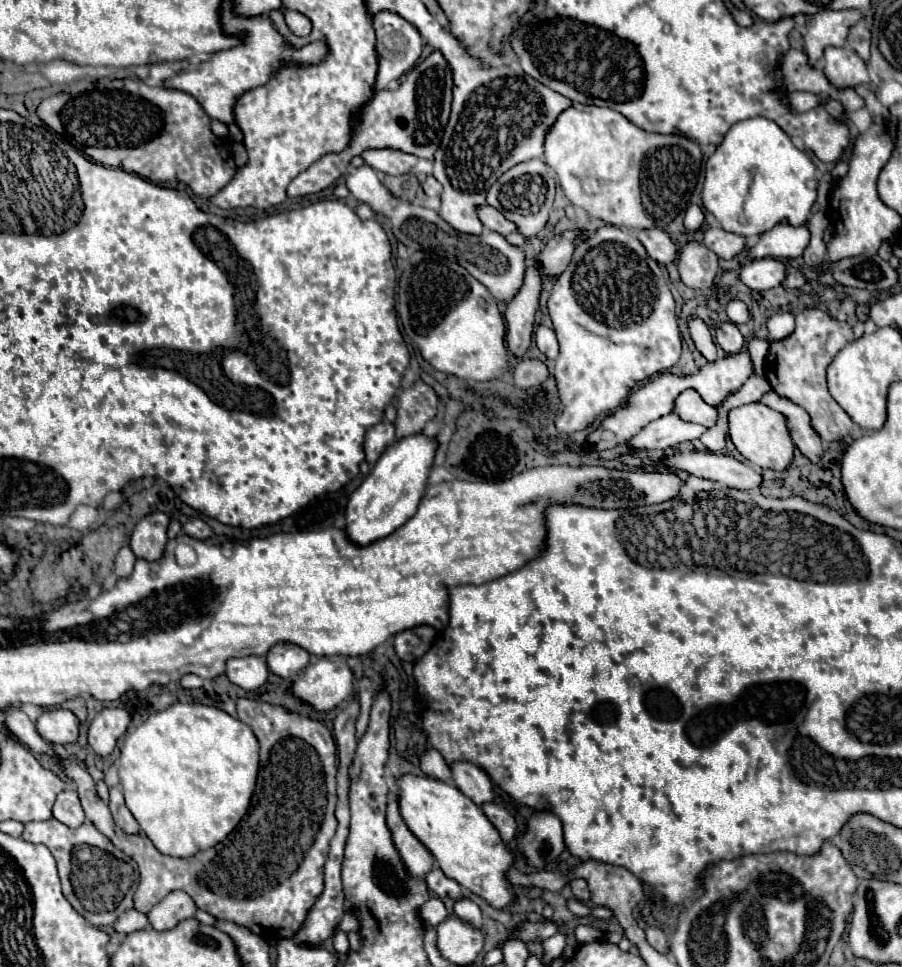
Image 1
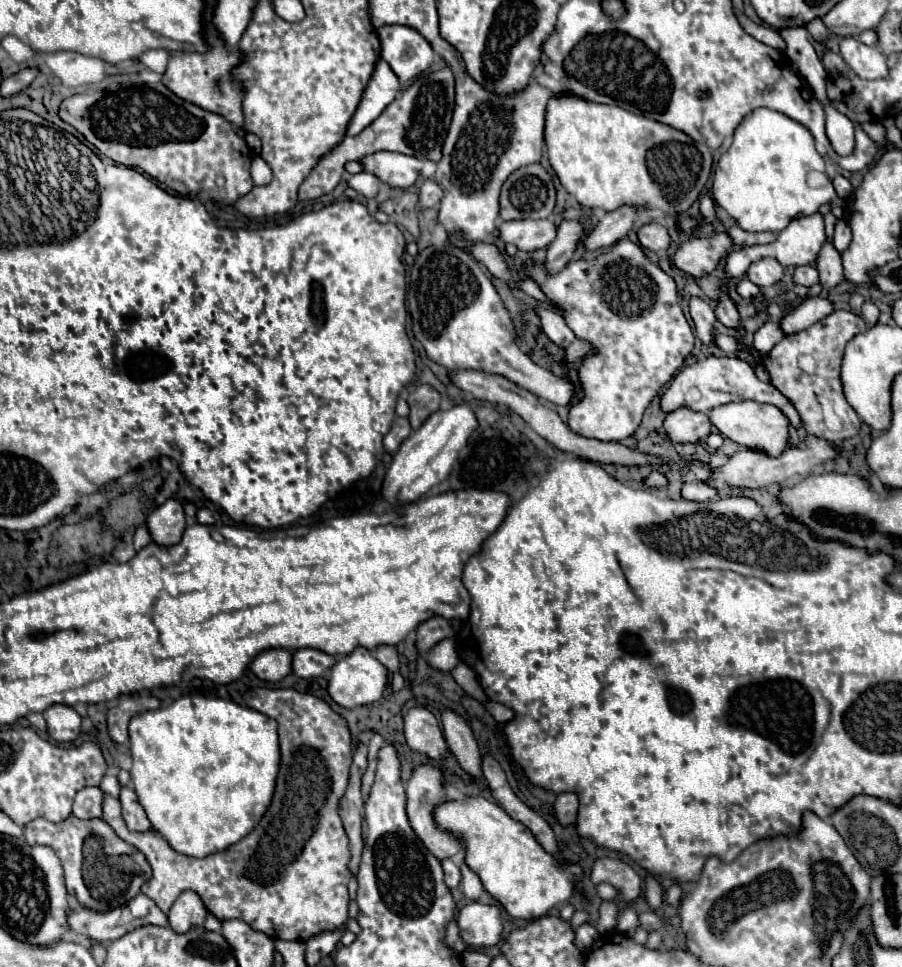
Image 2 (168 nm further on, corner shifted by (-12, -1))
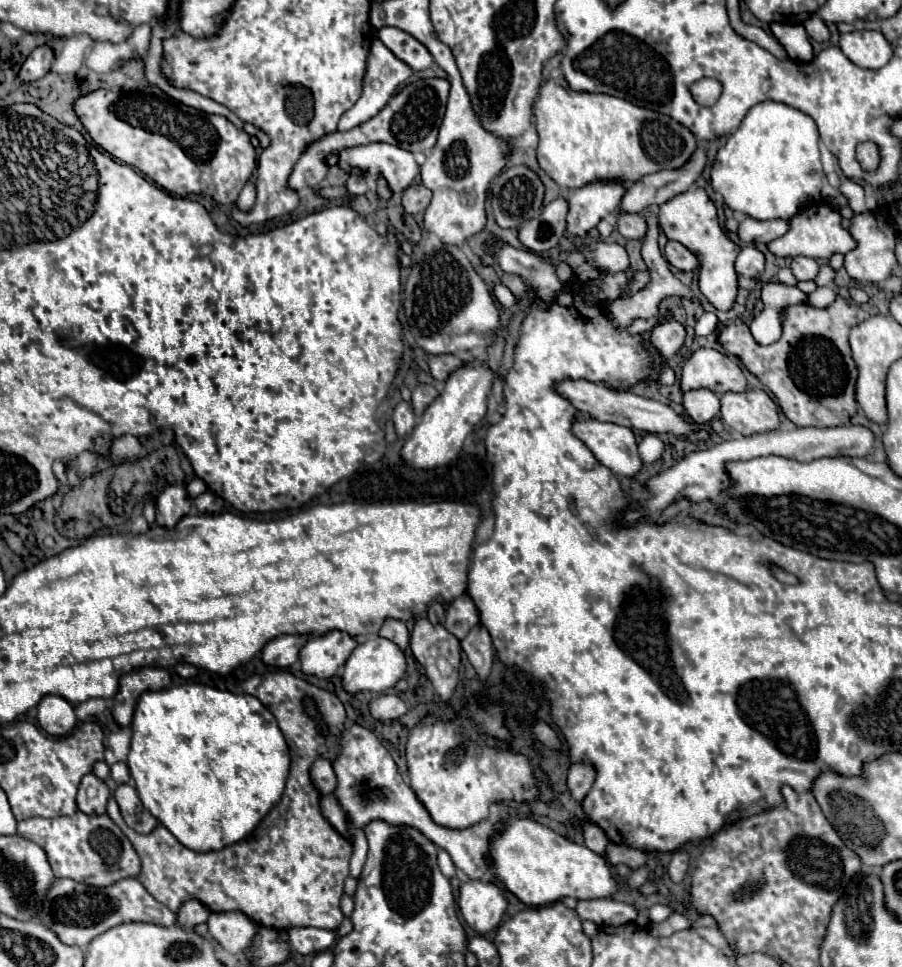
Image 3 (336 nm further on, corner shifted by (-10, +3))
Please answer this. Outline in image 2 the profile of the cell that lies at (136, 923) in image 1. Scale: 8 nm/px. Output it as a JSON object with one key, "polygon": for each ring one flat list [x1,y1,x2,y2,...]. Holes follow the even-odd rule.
{"polygon":[[138,894,132,902,124,904,124,906,118,906,110,912,104,912,104,914,98,914,94,910,88,910,84,906,78,906,70,912,68,916,68,924,74,932,82,932,86,934,88,938,92,940,98,940,98,942,108,942,108,940,118,940,122,938,124,934,140,928,140,926,148,926,148,924,156,924,156,926,168,926,168,918,166,914,144,894]]}

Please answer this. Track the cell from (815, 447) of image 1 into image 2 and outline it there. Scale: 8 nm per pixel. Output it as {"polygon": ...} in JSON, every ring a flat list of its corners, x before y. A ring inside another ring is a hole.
{"polygon":[[708,356,708,358,702,358,702,360,686,366,686,368,682,368,670,380,666,392,662,394,660,408,662,408,664,414,670,414,672,410,676,410,680,406,688,406,690,410,696,410,696,412,708,412,716,406,722,406,722,404,728,404,728,402,740,402,740,400,774,404,786,414,786,418,790,420,790,424,796,430,802,430,800,414,792,406,792,402,788,402,788,398,784,398,784,394,780,394,780,390,776,390,772,384,760,382,754,374,754,368,746,360,740,360,736,356,720,356,720,358]]}

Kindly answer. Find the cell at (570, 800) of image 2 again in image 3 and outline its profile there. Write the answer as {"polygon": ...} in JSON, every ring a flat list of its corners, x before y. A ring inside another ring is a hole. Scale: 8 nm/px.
{"polygon":[[590,762,574,764,568,772,568,788,570,788,572,796,576,800,584,800,584,796,588,794,588,790,594,784,594,778,596,778,594,764,590,764]]}

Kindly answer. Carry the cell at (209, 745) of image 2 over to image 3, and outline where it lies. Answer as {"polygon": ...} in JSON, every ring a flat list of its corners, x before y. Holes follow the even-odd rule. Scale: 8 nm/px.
{"polygon":[[182,684,139,697,132,719,128,770,144,808,194,852,222,850,246,836,278,804,290,756,272,712,250,694,232,694,202,684]]}

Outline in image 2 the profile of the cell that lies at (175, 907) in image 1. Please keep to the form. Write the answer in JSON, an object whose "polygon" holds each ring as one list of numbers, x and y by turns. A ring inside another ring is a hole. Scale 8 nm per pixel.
{"polygon":[[182,892,168,912,168,922,174,932,188,932,192,926,202,926,208,910,196,892]]}

